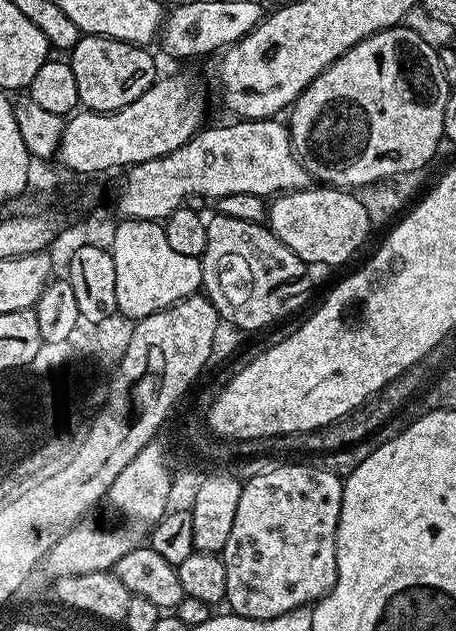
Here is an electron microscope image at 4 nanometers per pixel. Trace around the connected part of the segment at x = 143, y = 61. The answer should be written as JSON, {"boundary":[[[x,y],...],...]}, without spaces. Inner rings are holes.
{"boundary":[[[82,34],[78,43],[68,52],[68,61],[76,75],[76,92],[79,103],[97,114],[110,114],[114,110],[140,100],[144,92],[154,85],[154,58],[145,45],[125,42],[99,34]]]}

